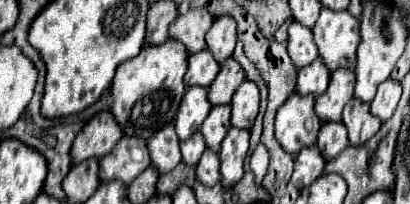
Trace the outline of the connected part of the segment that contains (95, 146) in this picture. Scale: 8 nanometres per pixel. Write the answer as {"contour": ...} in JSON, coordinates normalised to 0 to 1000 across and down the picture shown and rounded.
{"contour":[[[271,544],[237,554],[188,662],[178,721],[173,721],[173,779],[178,799],[212,789],[222,770],[246,779],[256,750],[266,750],[280,701],[300,672],[280,574]]]}

